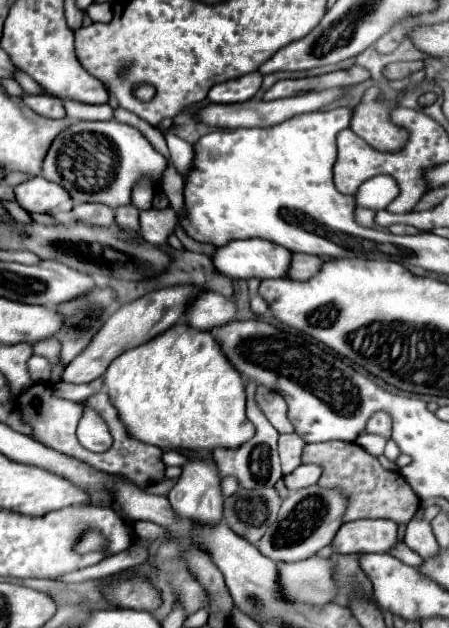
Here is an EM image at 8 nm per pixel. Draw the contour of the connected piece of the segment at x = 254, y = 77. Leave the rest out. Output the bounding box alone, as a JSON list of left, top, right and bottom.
[208,73,262,103]

